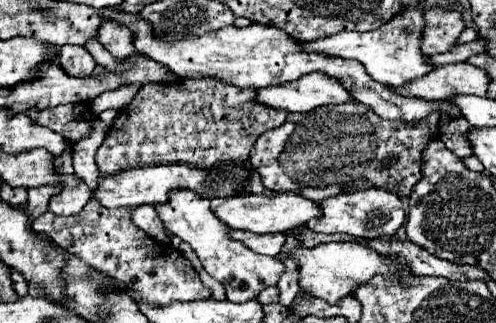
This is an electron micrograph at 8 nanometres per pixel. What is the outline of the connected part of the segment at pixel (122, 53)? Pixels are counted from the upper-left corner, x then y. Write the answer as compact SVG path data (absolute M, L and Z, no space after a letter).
M105 20L99 28L99 42L105 50L109 50L115 58L129 58L135 52L131 30L117 22Z

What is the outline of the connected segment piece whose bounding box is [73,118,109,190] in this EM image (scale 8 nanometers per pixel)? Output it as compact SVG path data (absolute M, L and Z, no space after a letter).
M95 118L89 136L85 136L79 142L73 144L75 176L81 178L85 184L89 184L91 190L97 188L97 180L99 180L99 170L95 166L95 150L103 144L103 138L107 136L107 130L109 130L109 126L103 120Z

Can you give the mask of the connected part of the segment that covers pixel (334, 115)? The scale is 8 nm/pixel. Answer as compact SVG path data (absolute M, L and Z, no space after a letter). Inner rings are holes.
M349 100L345 104L337 106L325 106L315 108L305 114L289 114L283 126L275 130L267 130L267 134L261 134L259 142L251 148L249 162L259 172L263 186L273 192L293 192L299 196L305 196L313 202L337 196L343 192L357 192L381 186L387 192L395 196L409 196L413 186L421 178L421 164L423 164L423 150L427 148L427 142L431 138L439 136L437 120L431 124L419 124L419 122L387 122L379 118L371 108L357 104L355 100Z

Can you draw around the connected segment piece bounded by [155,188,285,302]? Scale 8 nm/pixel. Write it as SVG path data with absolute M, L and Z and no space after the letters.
M179 188L173 194L169 194L169 200L165 204L155 206L155 210L157 210L163 226L173 236L187 242L199 256L203 268L223 284L227 300L247 302L251 298L257 298L257 294L265 286L275 286L279 282L279 278L285 270L283 262L273 256L255 254L245 244L233 240L229 236L227 226L223 222L219 222L219 218L215 218L215 214L211 210L211 202L207 198L201 198L199 194L195 194L191 190Z

